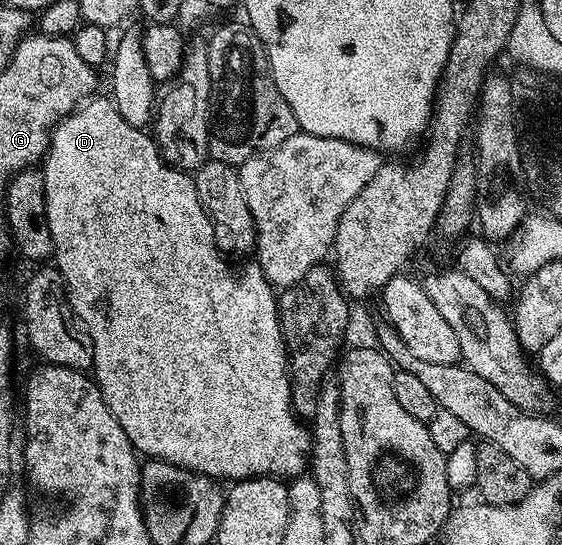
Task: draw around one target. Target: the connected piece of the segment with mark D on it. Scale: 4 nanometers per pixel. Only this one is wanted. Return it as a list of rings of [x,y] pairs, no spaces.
[[[97,97],[79,105],[54,128],[50,134],[50,149],[46,152],[40,172],[46,192],[48,231],[54,244],[52,261],[64,279],[66,299],[74,310],[75,318],[86,326],[92,339],[92,376],[104,395],[104,403],[112,415],[116,415],[120,427],[124,427],[124,435],[128,435],[135,450],[142,455],[147,453],[147,458],[167,461],[182,469],[203,473],[206,477],[231,477],[229,480],[234,483],[245,481],[248,477],[293,479],[303,476],[310,460],[310,430],[296,416],[290,398],[290,366],[278,322],[275,286],[270,284],[257,263],[250,263],[247,269],[238,269],[235,273],[230,270],[229,263],[218,254],[216,230],[196,195],[193,176],[167,165],[149,132],[126,123],[112,100]]]

